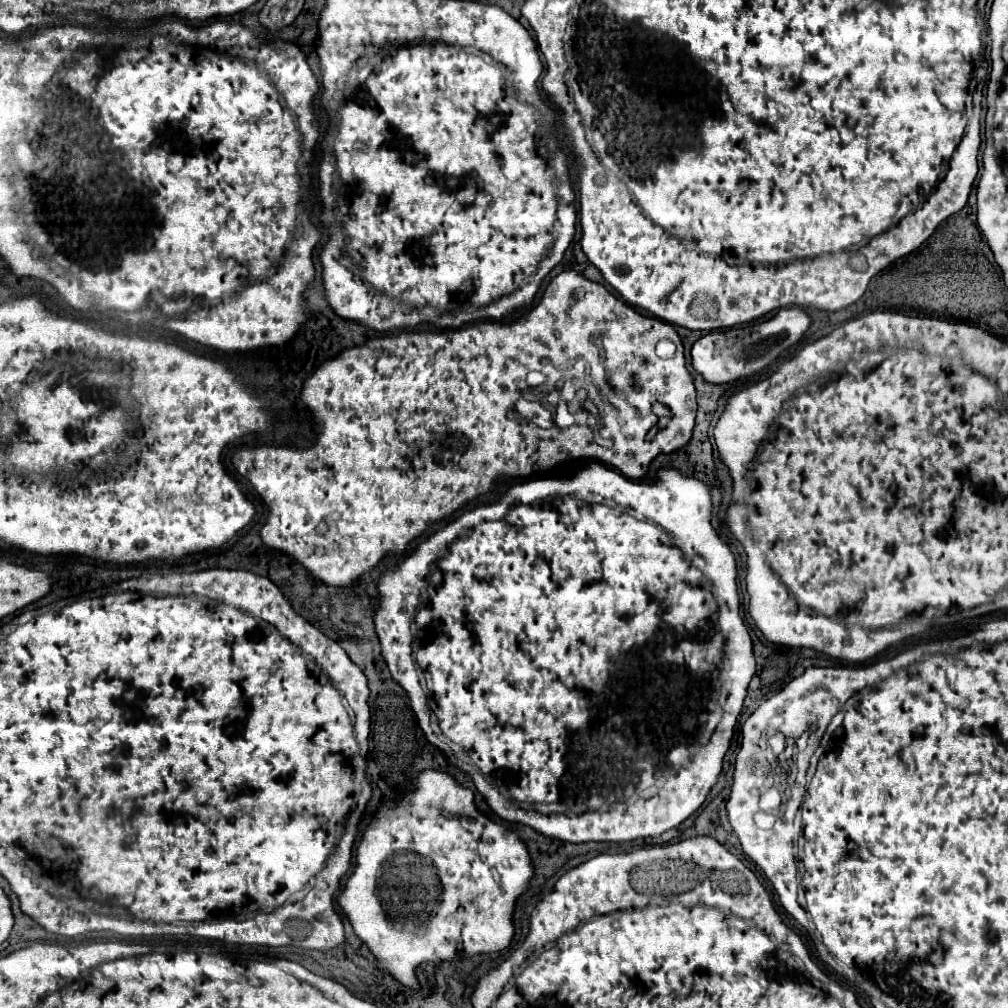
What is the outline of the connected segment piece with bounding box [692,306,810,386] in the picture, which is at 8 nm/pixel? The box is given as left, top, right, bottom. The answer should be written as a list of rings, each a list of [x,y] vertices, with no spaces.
[[[792,306],[792,308],[782,308],[780,312],[776,312],[776,316],[768,318],[760,324],[710,332],[694,342],[692,368],[704,378],[704,382],[716,384],[716,386],[750,378],[754,374],[760,374],[764,368],[768,368],[772,362],[776,362],[784,350],[794,346],[802,338],[802,334],[808,330],[808,326],[810,326],[808,314],[804,310]]]

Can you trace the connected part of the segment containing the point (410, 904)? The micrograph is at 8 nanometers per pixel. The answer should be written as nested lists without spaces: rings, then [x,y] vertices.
[[[426,770],[426,772],[422,772],[418,776],[418,782],[416,782],[416,792],[406,794],[396,804],[384,804],[376,812],[374,822],[366,828],[366,832],[362,834],[362,840],[359,840],[357,844],[355,857],[356,870],[352,872],[352,876],[346,882],[346,888],[338,896],[338,904],[344,910],[344,914],[348,916],[348,920],[352,922],[352,928],[354,928],[356,936],[378,958],[380,968],[384,972],[388,972],[390,976],[394,976],[400,984],[404,984],[408,988],[418,988],[416,966],[420,966],[422,962],[442,962],[442,960],[452,960],[456,956],[472,956],[472,954],[484,954],[484,952],[498,952],[498,950],[506,948],[510,944],[510,940],[512,940],[515,932],[512,921],[514,902],[526,890],[526,886],[528,886],[528,882],[532,878],[530,856],[528,856],[528,850],[526,850],[524,842],[514,832],[506,830],[504,826],[500,826],[500,824],[492,822],[490,818],[486,818],[484,814],[480,814],[476,810],[476,806],[474,806],[472,792],[468,788],[462,788],[452,776],[448,776],[448,774],[440,772],[440,770]]]

